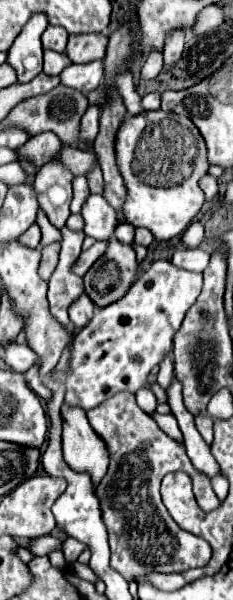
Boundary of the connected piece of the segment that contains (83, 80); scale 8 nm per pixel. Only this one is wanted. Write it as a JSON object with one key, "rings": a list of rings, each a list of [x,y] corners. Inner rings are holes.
{"rings":[[[103,62],[91,64],[71,64],[61,72],[61,84],[81,90],[83,94],[93,92],[103,82]]]}

